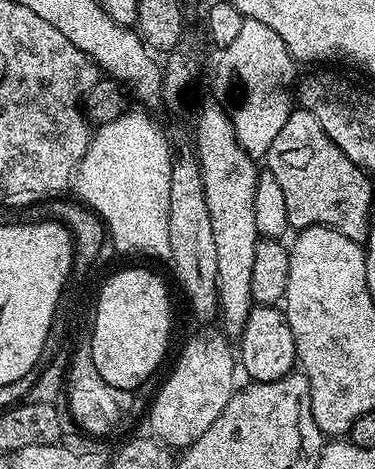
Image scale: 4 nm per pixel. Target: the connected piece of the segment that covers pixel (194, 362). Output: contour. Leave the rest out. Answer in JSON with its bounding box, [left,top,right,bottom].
[148,330,238,449]

